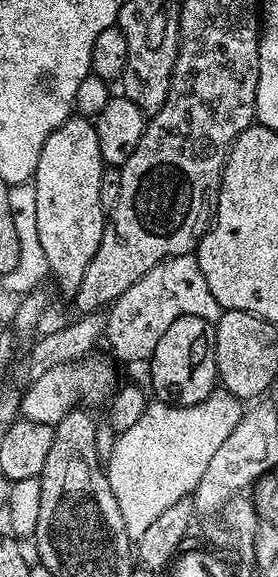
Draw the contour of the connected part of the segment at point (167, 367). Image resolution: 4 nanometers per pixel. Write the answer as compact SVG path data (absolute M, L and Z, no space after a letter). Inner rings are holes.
M182 315L168 327L168 332L157 341L156 350L148 361L150 382L154 385L153 397L169 406L195 406L200 404L216 388L218 382L218 365L214 355L214 326L199 316Z

